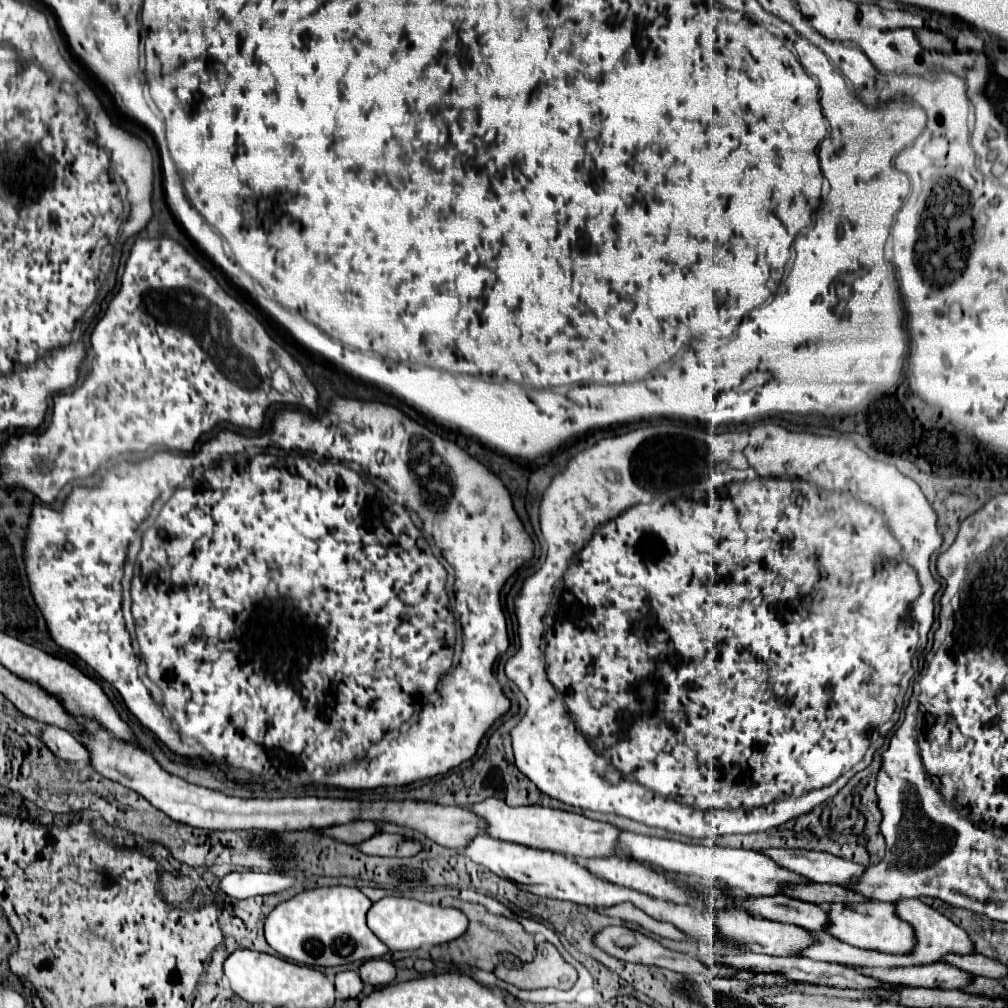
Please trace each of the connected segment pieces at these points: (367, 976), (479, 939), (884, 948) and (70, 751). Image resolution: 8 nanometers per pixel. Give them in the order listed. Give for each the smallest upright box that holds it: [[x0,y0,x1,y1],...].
[[360,959,396,987],[430,897,536,971],[828,899,916,955],[40,725,88,765]]

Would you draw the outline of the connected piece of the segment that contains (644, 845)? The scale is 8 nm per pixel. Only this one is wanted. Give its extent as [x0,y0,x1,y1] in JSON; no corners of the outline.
[620,831,810,897]

